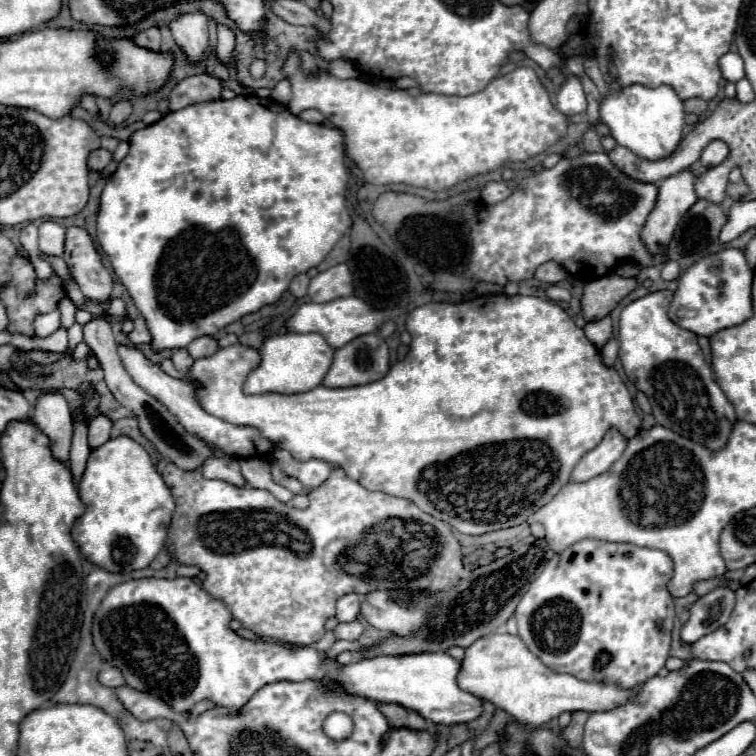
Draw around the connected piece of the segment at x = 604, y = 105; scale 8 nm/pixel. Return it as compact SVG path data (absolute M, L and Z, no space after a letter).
M629 85L621 87L619 91L611 91L601 101L599 115L619 145L651 161L671 155L683 137L683 125L685 125L683 101L669 85L661 85L655 89L643 85Z

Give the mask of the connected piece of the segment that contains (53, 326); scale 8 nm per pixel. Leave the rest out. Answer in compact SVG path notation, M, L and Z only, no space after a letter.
M57 309L53 313L45 313L45 315L39 315L35 319L35 333L37 333L37 337L49 337L57 329L59 329L59 311Z

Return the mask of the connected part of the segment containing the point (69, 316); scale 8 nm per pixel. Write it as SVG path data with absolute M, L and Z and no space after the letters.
M63 299L59 303L59 311L61 311L61 329L69 329L71 323L75 323L75 311L77 307L71 303L71 299Z

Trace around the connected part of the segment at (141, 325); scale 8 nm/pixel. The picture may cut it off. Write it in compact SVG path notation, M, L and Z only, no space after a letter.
M137 317L137 319L135 319L135 327L133 327L133 331L131 331L127 337L129 337L129 343L131 343L131 345L149 343L149 331L147 331L147 325L145 325L143 317Z

